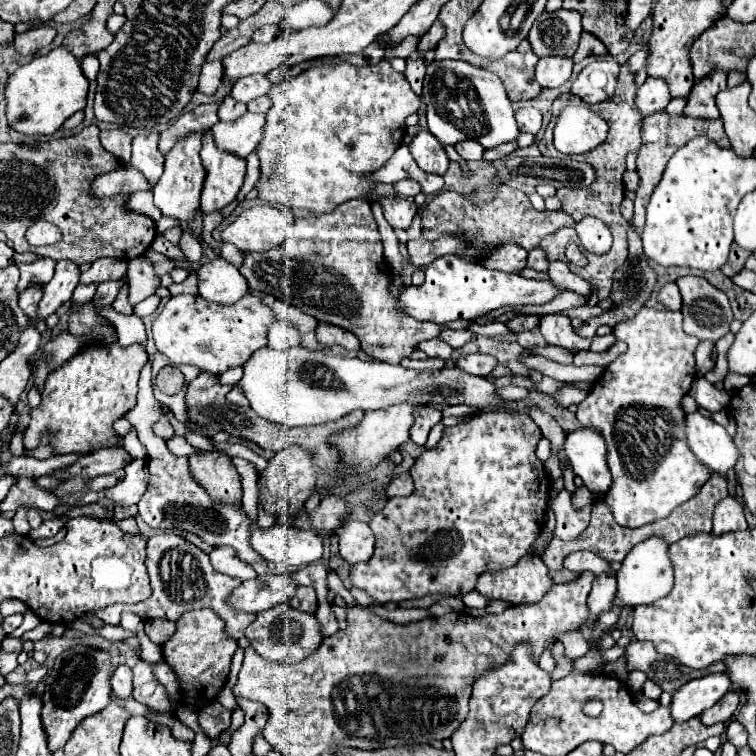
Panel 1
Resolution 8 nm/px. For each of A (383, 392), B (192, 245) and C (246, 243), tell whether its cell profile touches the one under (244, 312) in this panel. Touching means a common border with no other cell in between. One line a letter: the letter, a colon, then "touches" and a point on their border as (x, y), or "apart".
A: touches (253, 353)
B: apart
C: apart

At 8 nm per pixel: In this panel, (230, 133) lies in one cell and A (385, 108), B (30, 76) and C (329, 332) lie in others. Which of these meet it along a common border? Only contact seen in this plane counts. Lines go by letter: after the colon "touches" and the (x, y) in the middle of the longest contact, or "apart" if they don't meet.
A: touches (262, 132)
B: apart
C: apart

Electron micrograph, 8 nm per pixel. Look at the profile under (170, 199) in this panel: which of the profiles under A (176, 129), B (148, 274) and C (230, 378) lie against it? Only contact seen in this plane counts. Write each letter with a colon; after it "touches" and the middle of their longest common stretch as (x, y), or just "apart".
A: touches (181, 137)
B: apart
C: apart

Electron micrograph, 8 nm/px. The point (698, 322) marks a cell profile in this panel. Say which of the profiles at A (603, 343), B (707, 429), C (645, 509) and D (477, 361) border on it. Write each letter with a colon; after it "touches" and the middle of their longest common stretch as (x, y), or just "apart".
A: apart
B: apart
C: touches (685, 331)
D: apart

